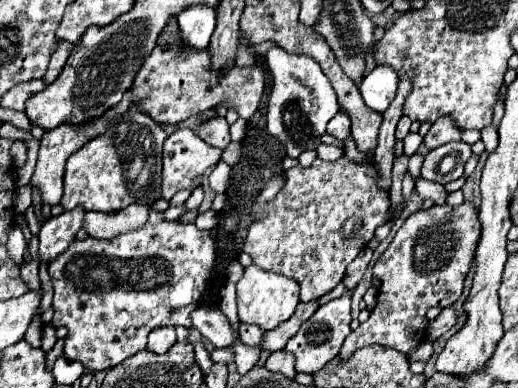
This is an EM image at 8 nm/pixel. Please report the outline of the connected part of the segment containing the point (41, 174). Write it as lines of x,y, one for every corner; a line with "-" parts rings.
127,90
127,92
123,94
123,100
121,100
117,106
113,106
111,110
107,110
105,118
99,118
97,122
93,122
93,124
89,124
89,126
83,126
83,124
79,124
79,126
61,124
59,128
47,130
47,132
43,134
43,140
41,140
41,146
39,146
37,166
35,166
35,172
33,172
33,176
31,176
31,184
33,184
35,188
39,188
39,192
41,192
41,202
43,202
43,204
49,204
49,206
59,204
61,194
63,194
63,172
65,172
65,160
67,160
67,156
71,156
77,148
81,148
91,136
97,136
99,132
103,132
103,128
107,126
107,122
109,122
113,116
123,114
131,104
133,104
133,102
131,102
131,90

